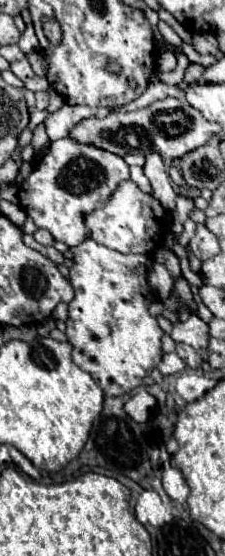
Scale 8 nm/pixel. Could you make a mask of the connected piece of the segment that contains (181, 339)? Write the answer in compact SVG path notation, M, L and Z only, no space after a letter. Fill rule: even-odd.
M190 315L188 321L180 321L174 325L170 337L176 343L186 343L192 345L194 349L204 349L208 345L208 325L198 317L198 315Z

